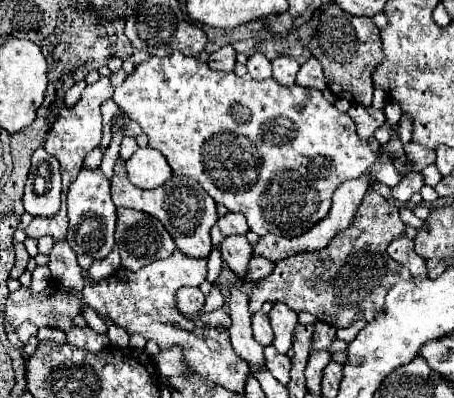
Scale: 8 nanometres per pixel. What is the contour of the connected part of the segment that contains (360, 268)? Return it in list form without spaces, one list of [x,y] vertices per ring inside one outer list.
[[[369,190],[353,218],[353,224],[337,234],[327,248],[317,252],[293,254],[275,264],[275,270],[253,284],[249,296],[249,312],[261,310],[265,302],[285,302],[295,312],[311,312],[319,322],[335,328],[347,328],[355,320],[375,320],[385,306],[385,296],[401,278],[409,280],[409,272],[387,254],[387,246],[405,234],[399,220],[399,208]]]

